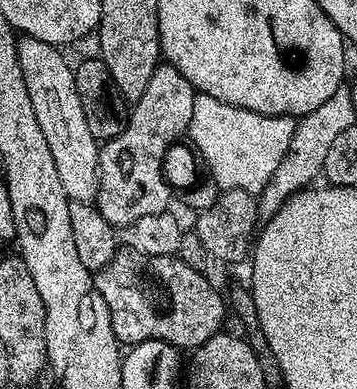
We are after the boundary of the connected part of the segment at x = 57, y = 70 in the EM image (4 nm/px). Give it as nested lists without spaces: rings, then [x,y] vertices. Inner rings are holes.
[[[21,36],[17,45],[17,61],[21,74],[24,75],[25,87],[31,96],[36,119],[44,139],[51,148],[56,171],[70,200],[92,203],[98,196],[98,150],[99,144],[84,118],[84,109],[80,104],[79,92],[76,91],[73,66],[67,63],[57,46],[44,43],[35,37]]]

